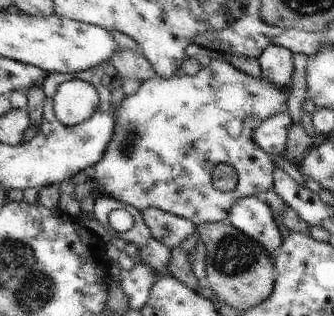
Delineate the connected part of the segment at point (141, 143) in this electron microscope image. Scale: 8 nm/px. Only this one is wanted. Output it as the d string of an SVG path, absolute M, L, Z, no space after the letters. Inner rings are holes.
M212 60L193 76L172 74L163 78L156 74L144 80L136 93L122 98L113 113L113 136L100 161L93 165L93 179L99 192L126 202L141 213L155 207L189 219L195 229L201 223L225 223L238 200L272 190L275 164L272 156L256 145L253 133L264 120L287 112L290 92L290 86L277 88L262 77L254 79L222 60ZM220 163L232 165L238 175L235 188L228 192L215 189L212 184L212 169Z

